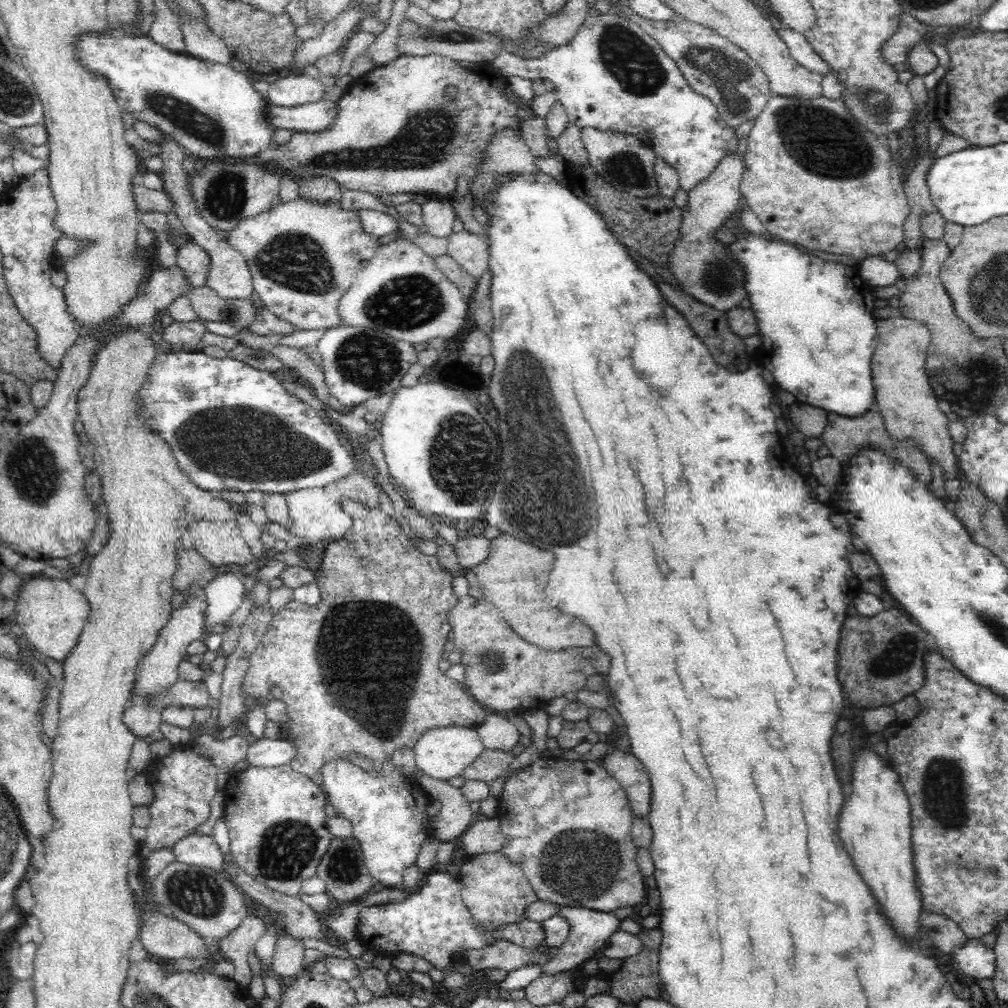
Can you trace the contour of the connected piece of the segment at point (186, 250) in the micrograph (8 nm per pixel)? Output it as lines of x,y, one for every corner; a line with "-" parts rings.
194,241
176,250
176,262
187,275
192,289
207,284
210,256

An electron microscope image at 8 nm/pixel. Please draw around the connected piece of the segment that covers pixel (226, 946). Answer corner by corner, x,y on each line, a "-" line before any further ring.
248,915
232,934
218,940
216,954
235,965
233,981
238,982
240,986
246,987
252,982
247,956
249,950
254,949
256,942
266,932
267,922
264,918
260,919
258,916

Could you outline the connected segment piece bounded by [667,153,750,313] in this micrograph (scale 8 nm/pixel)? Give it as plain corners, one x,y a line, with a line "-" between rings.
727,153
710,175
687,192
678,238
668,257
667,268
676,279
678,287
697,301
723,313
738,307
744,298
750,298
747,294
747,273
742,263
734,257
730,246
714,238
714,230
718,230
724,220
738,210
742,173
743,156

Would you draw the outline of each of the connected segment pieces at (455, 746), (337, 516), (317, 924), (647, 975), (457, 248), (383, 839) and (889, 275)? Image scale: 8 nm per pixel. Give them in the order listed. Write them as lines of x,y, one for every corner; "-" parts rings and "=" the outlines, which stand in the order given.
447,726
424,731
412,749
419,770
432,778
447,780
460,777
462,771
466,770
485,748
474,728
=
320,487
296,490
285,495
286,505
290,512
291,524
286,527
292,535
303,538
308,544
315,544
326,538
340,539
344,537
348,530
351,530
353,519
343,510
342,504
330,500
324,496
324,490
=
224,859
224,862
222,862
222,873
232,881
242,893
248,894
250,898
262,903
262,906
266,906
271,912
274,912
281,920
281,931
292,935
292,937
298,937
299,939
314,938
314,940
323,940
332,944
339,943
335,937
332,937
332,934
330,934
328,930
322,930
322,923
324,922
321,920
320,915
299,897
289,897
269,889
259,880
251,878
248,873
245,873
244,870
242,870
237,863
232,862
232,860
=
659,927
653,929
642,928
639,932
639,939
642,943
642,950
634,956
623,958
620,962
620,970
604,975
608,982
608,990
604,994
610,994
620,1003
635,1005
644,998
659,999
659,994
663,991
659,976
659,948
662,940
662,933
=
466,231
452,233
447,236
447,252
466,273
470,273
477,280
482,278
488,269
488,243
481,235
=
338,757
338,760
332,760
332,762
326,760
321,767
321,781
324,793
327,795
327,802
340,817
347,818
352,825
351,836
363,850
368,872
386,888
400,887
403,883
404,870
416,864
423,842
432,836
432,815
428,812
431,798
422,791
416,780
396,768
390,758
384,759
384,768
380,766
380,770
376,772
366,772
354,766
350,760
344,760
344,757
=
881,255
863,259
859,264
859,276
865,289
874,287
890,287
899,279
897,266
886,261

